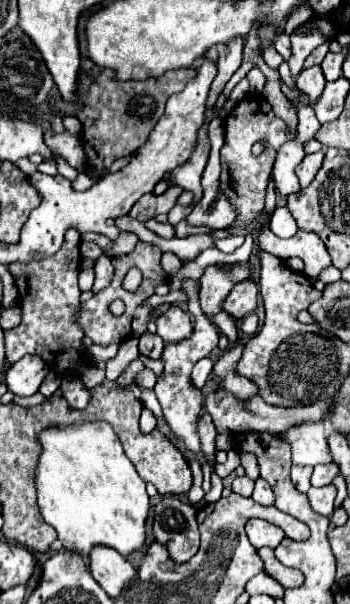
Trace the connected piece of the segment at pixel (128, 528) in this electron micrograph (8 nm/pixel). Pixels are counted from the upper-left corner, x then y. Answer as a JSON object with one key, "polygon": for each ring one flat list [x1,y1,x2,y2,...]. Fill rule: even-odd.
{"polygon":[[99,420,75,426,53,426,39,434,41,454,35,468,35,486,39,496,39,508,47,524,57,532,59,542,65,550,79,552,83,558,89,556,91,548,97,544,111,546,119,554,127,556,135,550,145,550,145,520,151,510,149,494,145,492,145,482,139,478,137,470,123,452,121,442,113,428]]}

